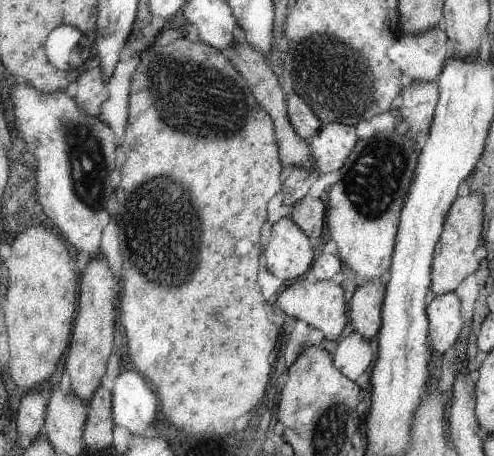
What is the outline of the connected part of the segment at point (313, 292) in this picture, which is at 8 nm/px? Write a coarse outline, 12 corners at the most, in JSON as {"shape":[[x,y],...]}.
{"shape":[[296,280],[276,306],[336,340],[348,324],[338,282]]}

